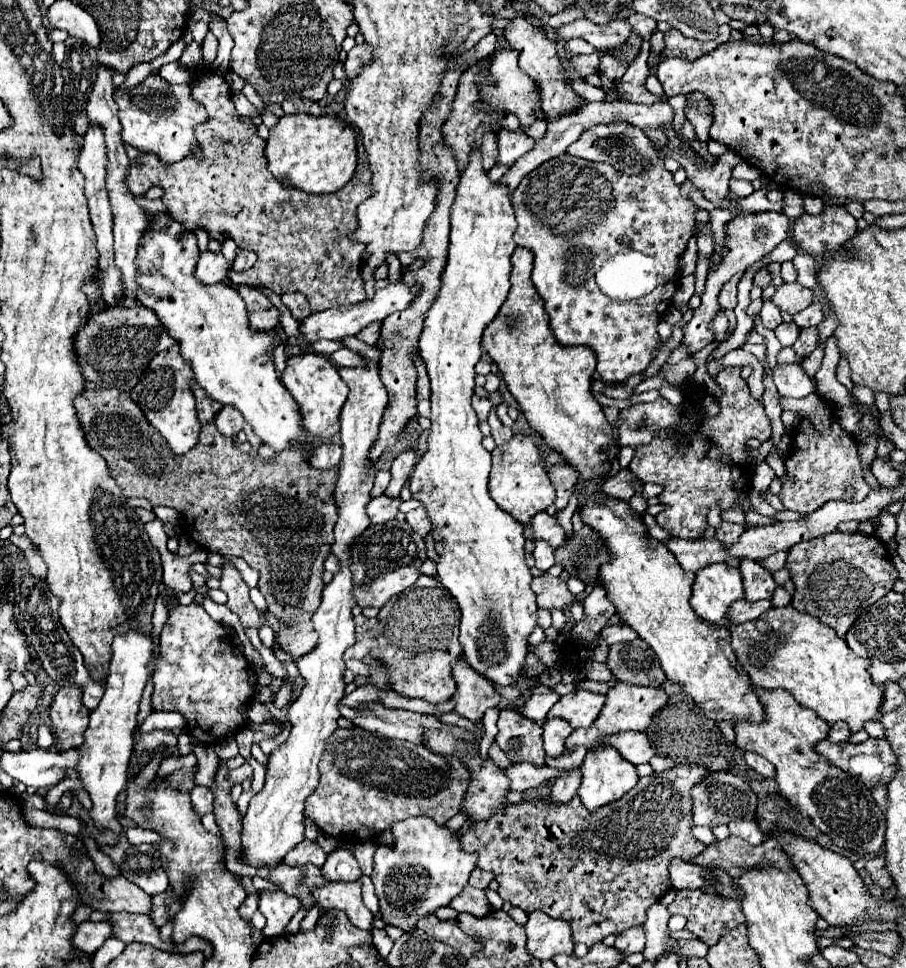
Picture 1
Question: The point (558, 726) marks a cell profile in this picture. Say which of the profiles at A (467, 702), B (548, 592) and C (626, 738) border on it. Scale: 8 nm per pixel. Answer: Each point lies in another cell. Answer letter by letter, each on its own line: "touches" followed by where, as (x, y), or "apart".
A: apart
B: apart
C: apart

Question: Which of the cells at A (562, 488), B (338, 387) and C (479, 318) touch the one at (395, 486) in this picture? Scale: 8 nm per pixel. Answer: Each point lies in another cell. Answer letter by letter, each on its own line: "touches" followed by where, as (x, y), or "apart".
A: apart
B: apart
C: touches (412, 469)

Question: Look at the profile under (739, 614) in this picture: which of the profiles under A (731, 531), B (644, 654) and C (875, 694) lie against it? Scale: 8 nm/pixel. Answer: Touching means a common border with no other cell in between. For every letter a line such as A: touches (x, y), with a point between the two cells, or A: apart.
A: apart
B: apart
C: touches (753, 619)

